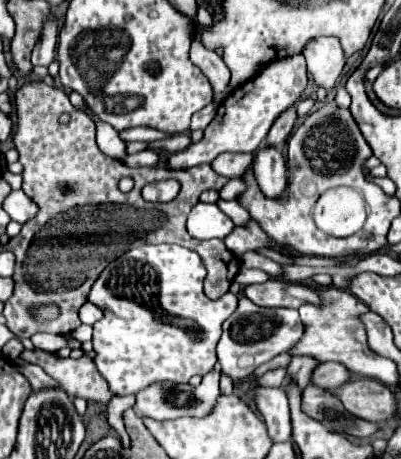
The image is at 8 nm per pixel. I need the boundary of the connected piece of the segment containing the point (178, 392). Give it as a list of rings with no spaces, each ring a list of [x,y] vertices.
[[[213,369],[209,371],[199,387],[191,385],[177,385],[177,383],[155,383],[137,393],[135,411],[153,419],[177,419],[177,417],[203,417],[211,407],[215,407],[215,399],[221,397],[219,389],[219,373]]]

